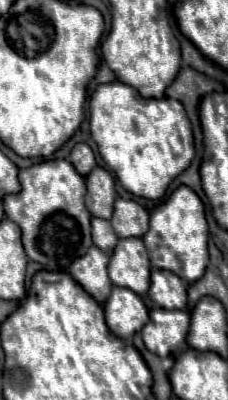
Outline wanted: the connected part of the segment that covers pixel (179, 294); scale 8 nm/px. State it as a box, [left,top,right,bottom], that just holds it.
[148,269,186,309]

